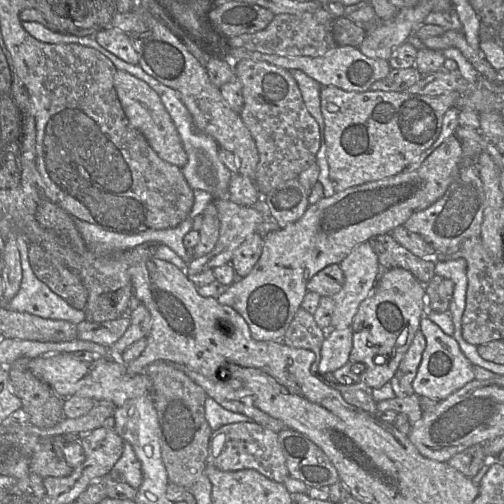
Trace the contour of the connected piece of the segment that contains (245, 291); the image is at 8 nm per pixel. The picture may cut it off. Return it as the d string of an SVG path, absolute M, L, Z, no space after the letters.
M458 126L417 169L406 169L391 177L353 186L341 192L335 192L330 197L321 198L317 203L309 205L297 221L263 236L262 252L251 272L245 277L237 278L217 298L217 301L222 305L230 306L244 318L253 339L280 341L308 292L307 282L317 272L328 265L340 264L359 244L390 233L396 227L403 226L414 213L434 204L443 196L462 167L469 165L477 167L478 157L483 151L485 151L485 138L480 129Z

